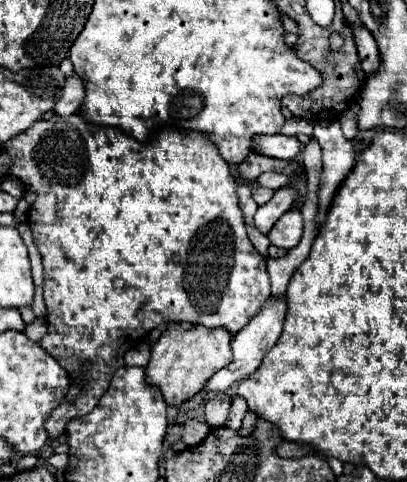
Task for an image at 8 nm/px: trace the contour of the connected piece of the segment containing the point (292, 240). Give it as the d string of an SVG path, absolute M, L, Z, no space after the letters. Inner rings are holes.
M291 208L289 212L285 212L285 216L281 216L281 220L277 220L277 224L271 228L271 232L267 234L271 244L275 244L277 248L293 248L299 244L301 236L303 236L303 220L301 220L301 212L297 208Z

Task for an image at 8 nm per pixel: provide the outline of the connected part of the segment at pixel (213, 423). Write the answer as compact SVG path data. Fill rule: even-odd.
M217 392L213 394L207 402L205 402L205 416L207 416L207 424L211 428L219 428L227 422L229 418L229 410L231 410L231 396Z

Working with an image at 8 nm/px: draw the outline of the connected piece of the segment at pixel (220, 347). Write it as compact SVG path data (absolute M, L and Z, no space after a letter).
M167 324L167 330L151 348L151 360L145 368L147 382L161 388L165 402L179 406L181 402L193 398L203 384L225 364L231 362L231 336L225 328L209 330L201 324L191 324L191 328L183 328L183 324Z

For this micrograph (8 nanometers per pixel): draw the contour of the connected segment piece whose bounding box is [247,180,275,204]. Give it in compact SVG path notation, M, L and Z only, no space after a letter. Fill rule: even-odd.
M253 180L253 182L249 182L247 186L251 188L251 194L253 194L253 200L255 200L257 204L265 204L265 202L267 202L267 200L271 200L271 196L275 194L275 190L271 190L271 188L265 188L265 186L257 184L255 180Z

